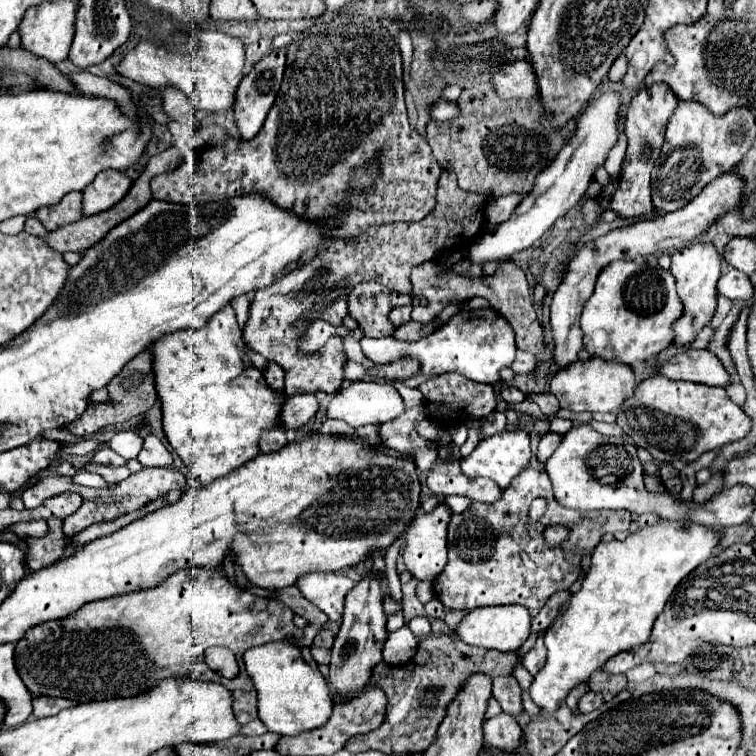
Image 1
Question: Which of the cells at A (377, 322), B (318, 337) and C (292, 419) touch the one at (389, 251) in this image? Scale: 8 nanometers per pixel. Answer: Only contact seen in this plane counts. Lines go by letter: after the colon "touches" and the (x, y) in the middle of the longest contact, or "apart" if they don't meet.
A: touches (374, 282)
B: touches (308, 329)
C: touches (301, 392)

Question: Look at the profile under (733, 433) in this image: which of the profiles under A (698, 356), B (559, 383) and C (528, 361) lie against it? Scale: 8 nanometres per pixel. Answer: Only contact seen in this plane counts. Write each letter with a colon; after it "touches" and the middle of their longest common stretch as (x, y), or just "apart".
A: touches (690, 381)
B: touches (627, 398)
C: apart

